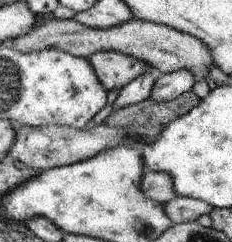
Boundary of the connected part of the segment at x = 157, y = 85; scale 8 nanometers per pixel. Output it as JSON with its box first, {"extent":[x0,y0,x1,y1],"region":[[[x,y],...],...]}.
{"extent":[150,70,195,103],"region":[[[188,70],[160,74],[153,83],[150,98],[156,103],[167,102],[190,91],[195,83],[193,75]]]}

